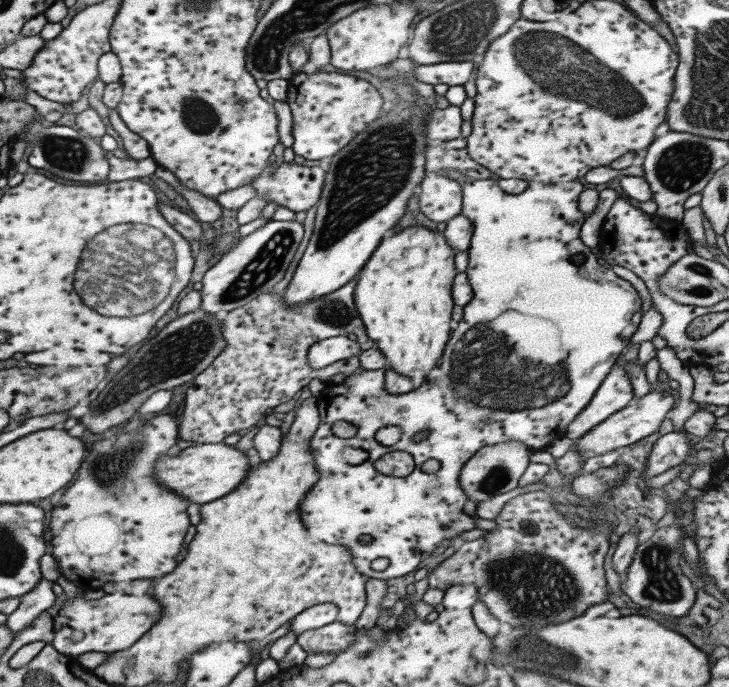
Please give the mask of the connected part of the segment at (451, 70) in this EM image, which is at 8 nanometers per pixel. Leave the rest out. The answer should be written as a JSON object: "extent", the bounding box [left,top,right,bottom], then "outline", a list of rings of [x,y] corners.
{"extent":[411,62,473,86],"outline":[[[438,62],[437,64],[417,65],[411,75],[415,80],[432,86],[459,86],[465,84],[473,74],[473,63]]]}

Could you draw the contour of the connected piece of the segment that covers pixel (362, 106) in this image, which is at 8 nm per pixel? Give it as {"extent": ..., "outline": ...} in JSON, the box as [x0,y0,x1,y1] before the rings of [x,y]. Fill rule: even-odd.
{"extent":[286,72,381,160],"outline":[[[299,72],[288,80],[286,100],[291,112],[291,150],[305,160],[329,158],[381,113],[381,96],[369,82],[346,74]]]}

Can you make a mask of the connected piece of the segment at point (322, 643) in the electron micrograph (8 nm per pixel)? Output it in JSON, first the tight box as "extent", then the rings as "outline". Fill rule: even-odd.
{"extent":[296,619,359,653],"outline":[[[335,619],[329,624],[306,630],[296,636],[296,643],[306,653],[333,652],[342,653],[357,638],[359,629]]]}

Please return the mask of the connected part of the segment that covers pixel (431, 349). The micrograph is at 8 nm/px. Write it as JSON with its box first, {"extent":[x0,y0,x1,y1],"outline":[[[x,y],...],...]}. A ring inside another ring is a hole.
{"extent":[353,226,456,389],"outline":[[[409,226],[397,234],[383,238],[356,274],[353,300],[365,333],[384,354],[387,367],[408,376],[412,380],[413,389],[432,377],[430,372],[437,366],[452,330],[449,324],[453,322],[449,320],[449,314],[454,304],[449,290],[456,275],[454,255],[453,250],[445,244],[442,233],[427,230],[423,226]]]}

